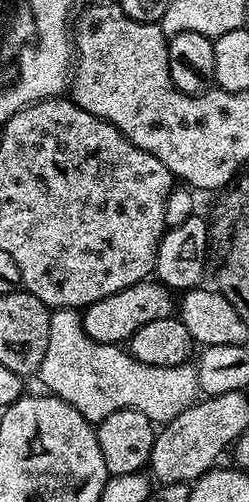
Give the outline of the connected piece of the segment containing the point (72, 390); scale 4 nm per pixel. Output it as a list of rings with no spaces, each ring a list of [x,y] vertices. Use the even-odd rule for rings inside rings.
[[[55,308],[50,313],[47,343],[36,370],[49,394],[72,405],[86,420],[97,423],[116,409],[134,408],[156,425],[163,425],[192,406],[199,396],[198,371],[190,363],[180,366],[148,366],[136,361],[121,346],[94,342],[84,333],[81,314],[75,308]]]

